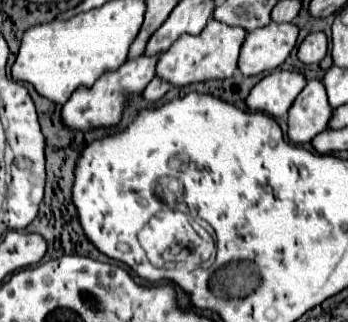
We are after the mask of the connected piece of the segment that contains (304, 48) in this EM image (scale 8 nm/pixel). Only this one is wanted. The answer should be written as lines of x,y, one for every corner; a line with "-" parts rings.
310,33
298,47
298,59
302,63
320,63
328,51
328,39
324,33

